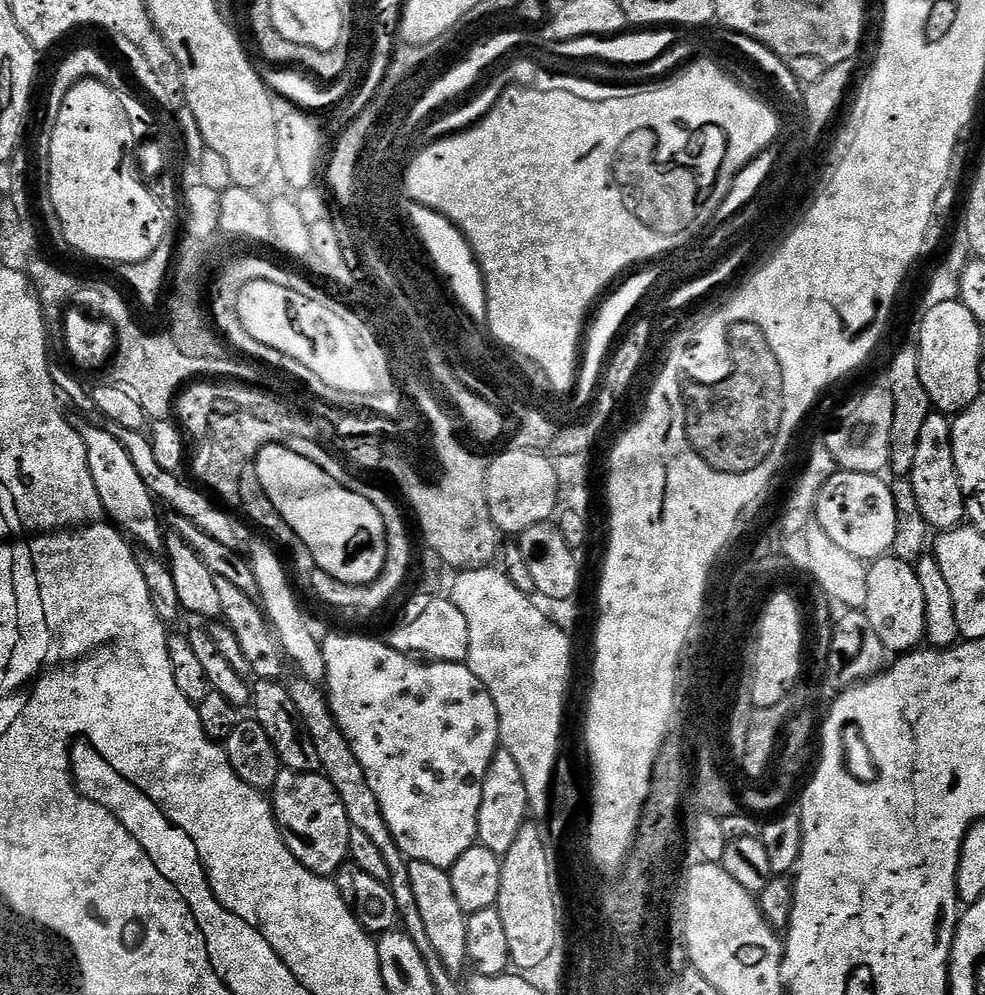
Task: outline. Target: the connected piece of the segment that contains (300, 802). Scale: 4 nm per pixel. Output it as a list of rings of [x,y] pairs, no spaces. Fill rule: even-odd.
[[[280,770],[270,789],[270,803],[284,845],[300,866],[319,876],[335,877],[349,859],[348,847],[353,826],[347,820],[338,791],[327,778],[320,772]]]

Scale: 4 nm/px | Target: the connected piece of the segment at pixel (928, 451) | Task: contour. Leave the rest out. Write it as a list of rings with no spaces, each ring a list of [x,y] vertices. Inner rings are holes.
[[[934,410],[922,425],[910,479],[918,498],[918,510],[922,510],[922,518],[926,518],[929,529],[947,530],[965,523],[964,495],[958,478],[958,466],[954,466],[952,420],[945,413]]]

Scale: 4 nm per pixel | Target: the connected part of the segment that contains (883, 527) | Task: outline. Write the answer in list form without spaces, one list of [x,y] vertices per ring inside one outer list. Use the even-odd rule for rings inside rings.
[[[837,470],[818,494],[815,523],[820,524],[835,545],[865,562],[891,553],[894,530],[898,526],[892,485],[884,478],[874,472]]]

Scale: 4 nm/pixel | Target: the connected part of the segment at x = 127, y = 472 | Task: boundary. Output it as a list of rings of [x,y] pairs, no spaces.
[[[80,424],[78,428],[82,442],[86,446],[86,462],[90,466],[90,478],[94,478],[94,490],[98,490],[98,498],[102,502],[104,513],[133,545],[141,544],[148,552],[163,553],[166,538],[160,530],[162,516],[160,518],[156,513],[158,501],[146,486],[146,482],[142,482],[138,469],[134,467],[130,454],[126,454],[122,442],[114,438],[111,430],[104,428],[95,428],[92,424]]]

